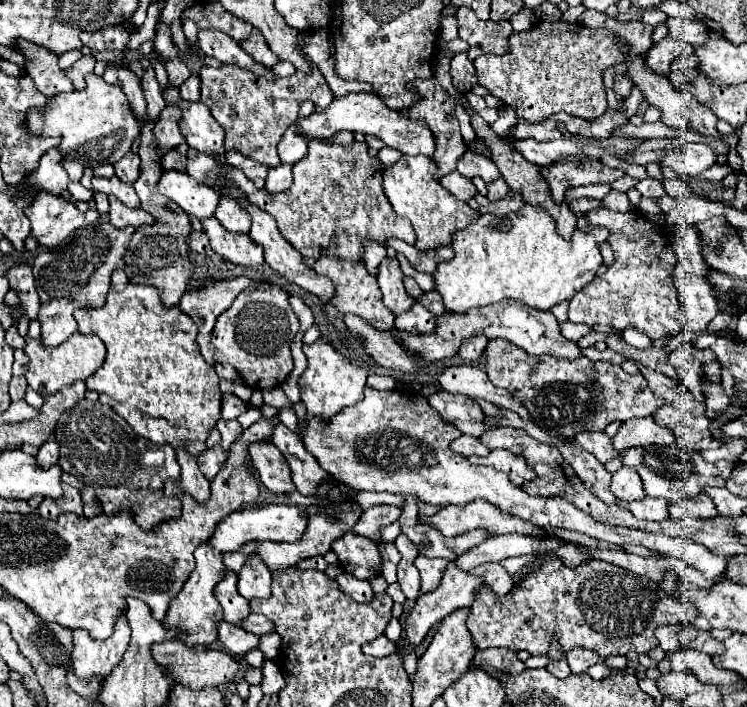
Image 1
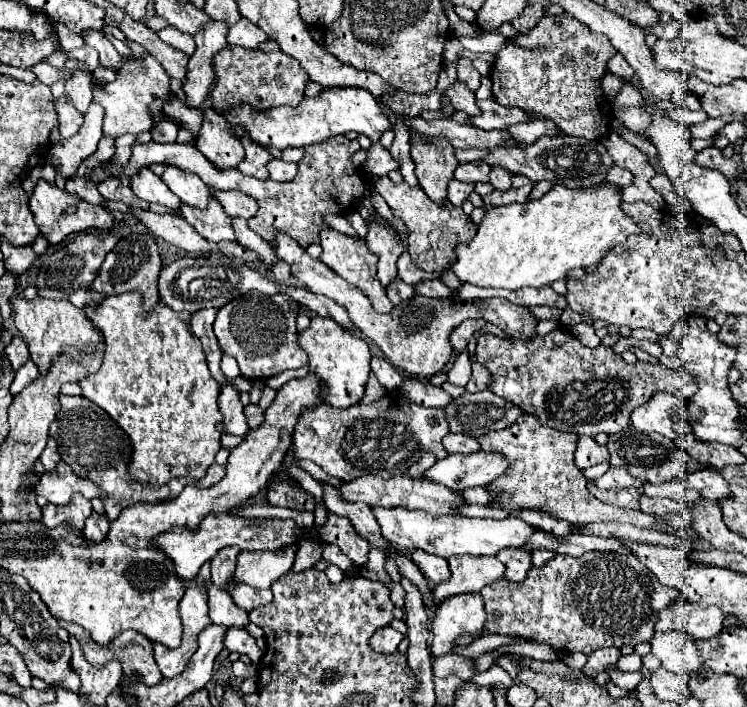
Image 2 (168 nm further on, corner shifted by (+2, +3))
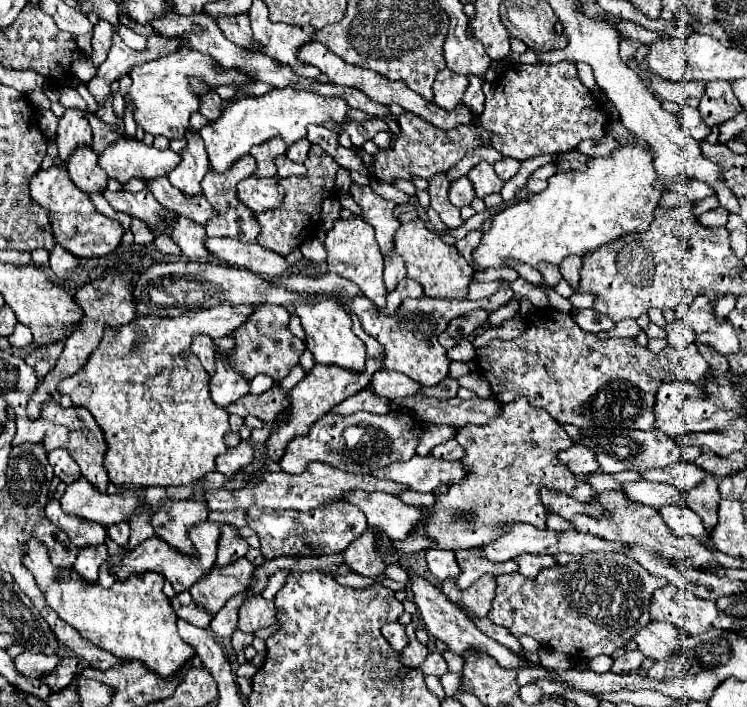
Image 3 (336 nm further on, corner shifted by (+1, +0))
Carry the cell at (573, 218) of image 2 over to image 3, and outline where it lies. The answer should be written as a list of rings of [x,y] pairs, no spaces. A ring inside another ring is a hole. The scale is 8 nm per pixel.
[[[631,143],[623,145],[611,157],[593,157],[587,163],[585,171],[563,171],[549,177],[549,187],[541,191],[541,195],[529,197],[525,203],[511,205],[493,217],[491,229],[481,237],[479,247],[473,251],[473,261],[481,269],[501,269],[509,267],[507,261],[515,259],[519,263],[527,263],[531,267],[539,267],[539,263],[561,265],[565,257],[579,255],[585,257],[595,249],[619,239],[627,233],[645,233],[653,221],[653,209],[659,203],[661,191],[657,191],[651,183],[657,181],[653,171],[653,153],[643,145]]]

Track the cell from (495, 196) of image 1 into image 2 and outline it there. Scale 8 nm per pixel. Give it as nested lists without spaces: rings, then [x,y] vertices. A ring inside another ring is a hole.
[[[492,166],[490,170],[490,184],[496,188],[496,190],[508,190],[510,188],[510,178],[512,174],[500,166]]]

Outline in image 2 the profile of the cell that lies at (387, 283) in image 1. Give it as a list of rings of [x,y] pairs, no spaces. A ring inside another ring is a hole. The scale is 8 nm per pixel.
[[[374,212],[370,220],[366,220],[366,226],[368,226],[368,234],[366,234],[368,248],[380,256],[378,278],[384,286],[388,286],[398,276],[396,260],[406,252],[404,240],[400,232],[378,212]]]

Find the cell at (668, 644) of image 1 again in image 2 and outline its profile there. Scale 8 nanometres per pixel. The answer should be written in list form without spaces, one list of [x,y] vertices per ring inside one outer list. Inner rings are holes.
[[[680,596],[660,612],[658,624],[674,624],[672,630],[684,630],[694,638],[712,638],[722,630],[724,614],[718,608],[700,608]]]

